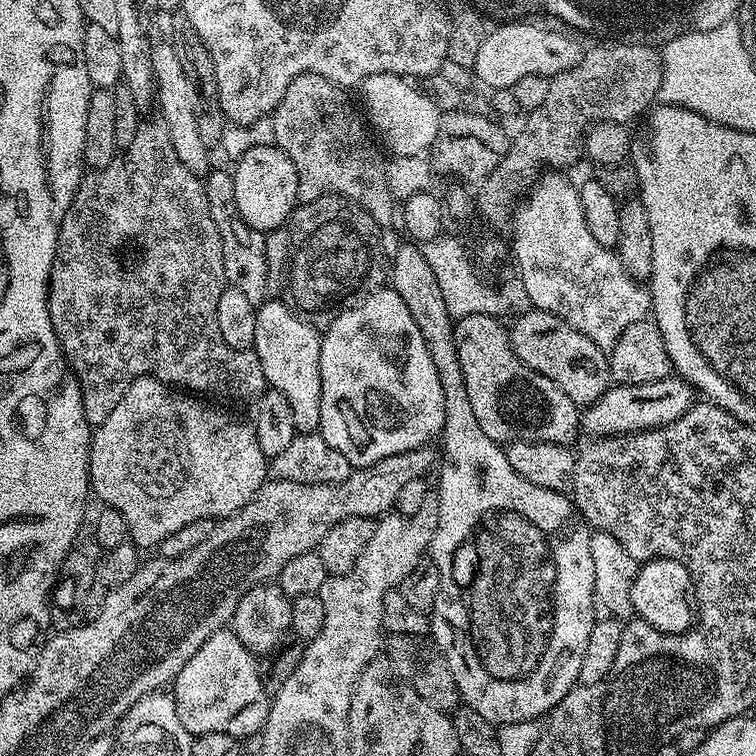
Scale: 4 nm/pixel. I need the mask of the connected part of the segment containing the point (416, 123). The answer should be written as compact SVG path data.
M374 74L358 86L360 100L364 103L363 115L378 140L380 135L379 143L392 156L418 156L427 153L434 142L434 134L438 134L436 107L425 98L417 85L415 88L412 84L415 83L402 76Z

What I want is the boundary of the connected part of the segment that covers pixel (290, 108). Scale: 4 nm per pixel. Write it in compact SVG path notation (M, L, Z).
M306 74L294 78L290 86L286 86L286 94L282 94L282 102L278 102L271 114L276 140L274 144L283 150L290 162L294 162L294 170L300 183L298 197L303 203L309 204L323 196L344 196L362 210L366 210L366 214L370 214L370 218L374 218L376 224L387 226L392 220L392 215L395 212L397 215L398 208L390 194L390 186L386 186L386 156L374 143L361 113L352 109L348 95L349 93L339 84L331 84L321 76Z

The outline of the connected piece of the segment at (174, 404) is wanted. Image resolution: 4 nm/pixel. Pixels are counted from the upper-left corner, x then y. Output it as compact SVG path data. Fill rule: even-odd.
M143 376L122 394L122 402L114 406L106 422L95 425L88 467L91 491L101 505L118 510L126 518L128 539L137 549L155 549L162 538L175 534L186 522L234 514L255 500L256 491L269 479L270 460L258 447L256 429L251 423L231 420L211 406L216 407L153 376Z

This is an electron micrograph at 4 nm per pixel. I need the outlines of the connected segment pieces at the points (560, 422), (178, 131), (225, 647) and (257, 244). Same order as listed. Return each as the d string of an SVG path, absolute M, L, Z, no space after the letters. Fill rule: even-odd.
M470 314L457 319L452 326L454 334L454 350L458 356L458 366L462 368L462 378L466 380L466 395L470 398L470 410L474 410L474 418L478 418L478 426L482 426L482 434L494 443L507 446L514 442L554 442L571 445L575 436L581 435L581 409L550 378L530 370L526 362L518 358L512 349L512 338L507 327L504 328L499 319L486 314Z
M153 43L152 61L154 62L154 82L156 83L155 107L159 119L166 122L166 130L170 130L170 142L178 153L182 166L193 174L203 177L209 171L208 156L210 150L202 142L202 134L198 126L198 93L194 82L186 78L186 70L182 70L182 62L178 62L178 54L174 54L171 43Z
M231 630L210 634L198 654L182 666L174 681L178 718L193 737L202 734L230 734L237 738L255 737L268 717L270 693L260 681L257 657Z
M229 169L209 171L203 177L202 183L206 206L210 206L210 218L214 218L214 226L218 226L218 234L222 238L222 262L227 287L240 291L250 303L259 306L269 299L265 233L251 228L242 218L242 214L238 214L238 202L234 198L234 178Z

